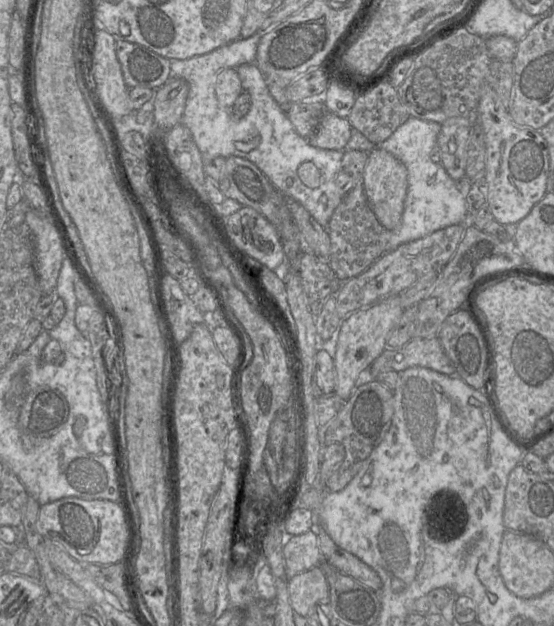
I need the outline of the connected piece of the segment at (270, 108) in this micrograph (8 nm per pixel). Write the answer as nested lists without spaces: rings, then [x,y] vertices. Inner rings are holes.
[[[259,30],[248,38],[238,38],[229,44],[200,56],[194,56],[184,60],[170,60],[170,78],[183,78],[189,84],[189,92],[181,123],[189,129],[194,142],[202,154],[203,161],[212,160],[216,157],[227,158],[230,156],[242,157],[251,161],[268,177],[275,188],[278,189],[285,197],[288,196],[299,202],[320,225],[327,228],[334,210],[340,204],[345,195],[335,183],[335,177],[340,168],[344,150],[321,149],[311,145],[306,138],[301,137],[295,131],[285,110],[271,95],[265,76],[255,64],[258,44],[261,37],[266,32],[267,31]],[[227,68],[236,68],[241,80],[243,91],[247,92],[251,99],[251,107],[248,113],[238,121],[231,119],[231,109],[224,109],[219,104],[215,93],[217,76],[221,71]],[[306,162],[312,162],[320,170],[320,185],[316,188],[307,187],[302,183],[297,175],[299,166]]]

